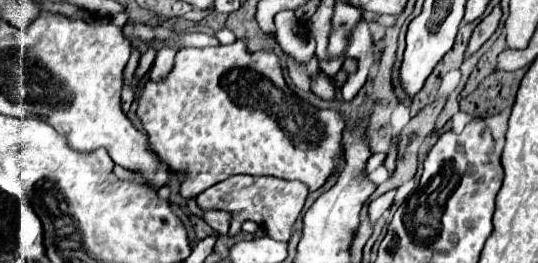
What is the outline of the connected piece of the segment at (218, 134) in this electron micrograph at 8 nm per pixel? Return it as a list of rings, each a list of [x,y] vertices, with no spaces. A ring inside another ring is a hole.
[[[237,38],[233,44],[229,46],[215,46],[215,48],[181,48],[175,54],[175,66],[171,68],[171,74],[167,74],[167,78],[163,78],[163,82],[151,82],[151,78],[147,80],[139,80],[137,78],[137,66],[139,66],[139,50],[131,48],[131,58],[125,66],[125,74],[123,74],[123,82],[127,86],[131,86],[133,94],[137,96],[137,116],[145,126],[147,138],[151,148],[155,150],[155,154],[159,156],[161,162],[165,162],[167,166],[171,166],[175,172],[185,172],[187,176],[181,178],[181,196],[183,198],[191,198],[201,194],[203,190],[207,190],[209,186],[233,176],[233,174],[253,174],[253,176],[261,176],[261,174],[269,174],[269,176],[281,176],[287,180],[299,180],[303,184],[309,186],[309,190],[317,190],[319,186],[323,186],[323,182],[327,180],[327,176],[335,170],[337,164],[337,156],[341,150],[341,132],[343,132],[343,118],[333,112],[333,110],[317,110],[313,106],[309,106],[307,102],[303,102],[285,82],[283,78],[283,70],[281,70],[281,62],[279,56],[271,50],[263,50],[263,52],[249,52],[247,42],[243,38]]]

